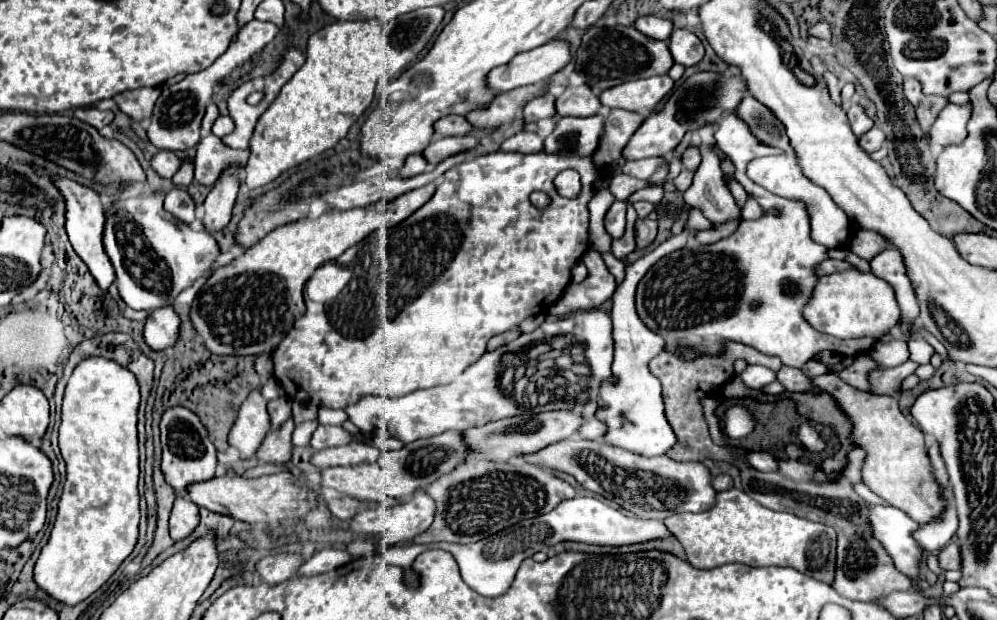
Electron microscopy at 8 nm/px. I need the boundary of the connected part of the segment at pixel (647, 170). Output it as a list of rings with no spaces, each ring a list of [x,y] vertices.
[[[645,158],[645,160],[633,160],[633,162],[627,162],[623,166],[623,172],[633,176],[633,178],[639,178],[639,180],[647,180],[655,168],[661,164],[661,158]]]

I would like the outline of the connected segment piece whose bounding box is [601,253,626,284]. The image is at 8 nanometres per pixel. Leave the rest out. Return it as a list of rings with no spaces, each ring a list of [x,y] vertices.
[[[601,253],[603,259],[605,260],[605,264],[615,277],[616,283],[620,284],[625,277],[625,264],[622,260],[617,259],[612,253]]]

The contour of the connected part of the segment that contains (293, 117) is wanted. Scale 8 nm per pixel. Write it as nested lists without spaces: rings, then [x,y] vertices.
[[[441,6],[419,8],[405,16],[391,20],[389,24],[381,24],[377,18],[361,20],[361,22],[333,22],[319,32],[315,32],[307,42],[307,62],[293,74],[293,78],[281,88],[279,96],[271,102],[271,106],[259,118],[255,132],[249,142],[249,160],[245,166],[245,184],[249,188],[259,188],[275,180],[283,170],[297,166],[315,154],[335,146],[341,138],[347,136],[349,128],[357,118],[371,106],[377,90],[377,80],[381,76],[397,78],[429,44],[433,32],[441,24],[445,10]]]

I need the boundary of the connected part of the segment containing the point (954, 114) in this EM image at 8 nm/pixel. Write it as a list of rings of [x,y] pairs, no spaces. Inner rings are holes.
[[[949,102],[939,112],[935,124],[929,130],[929,146],[932,154],[939,156],[949,144],[963,142],[967,136],[965,124],[969,118],[971,118],[971,104],[957,106]]]

